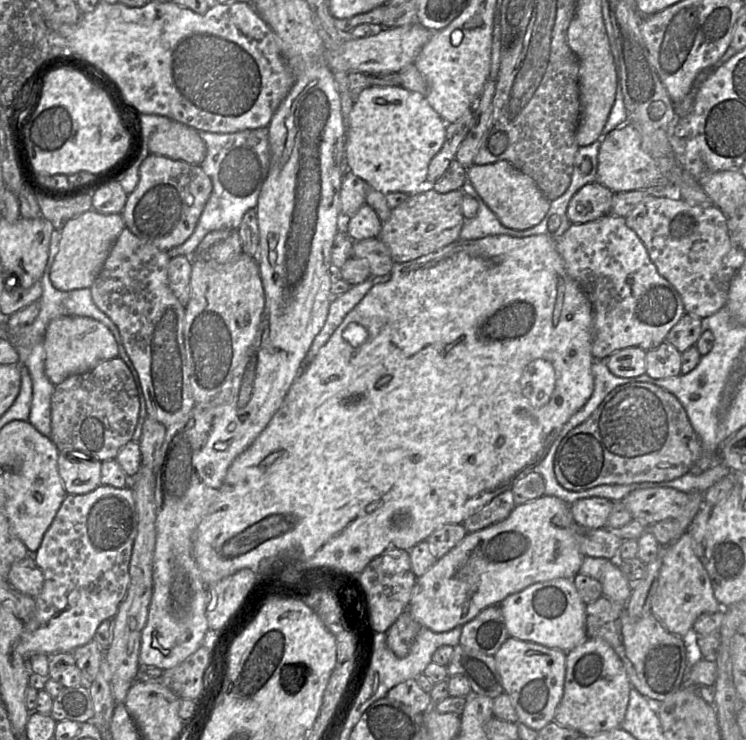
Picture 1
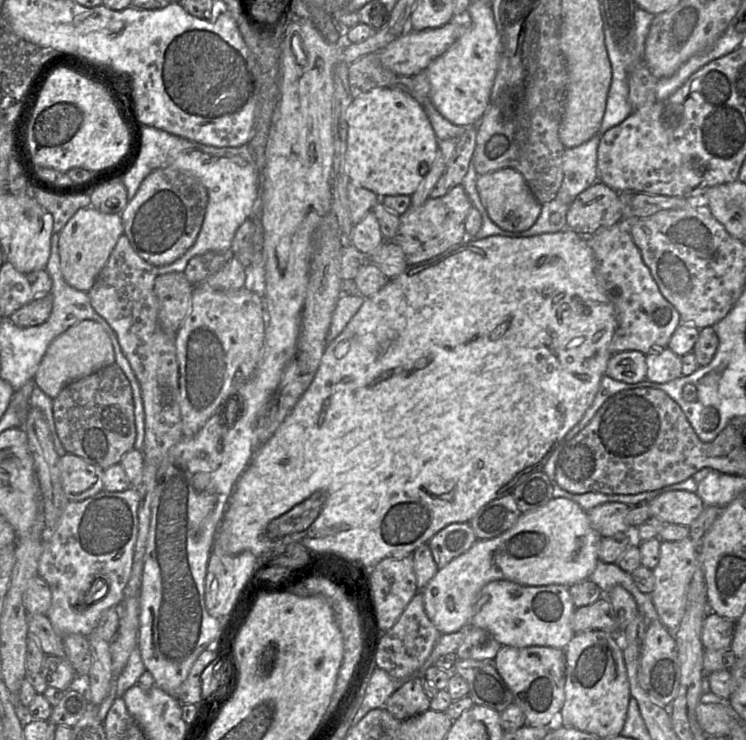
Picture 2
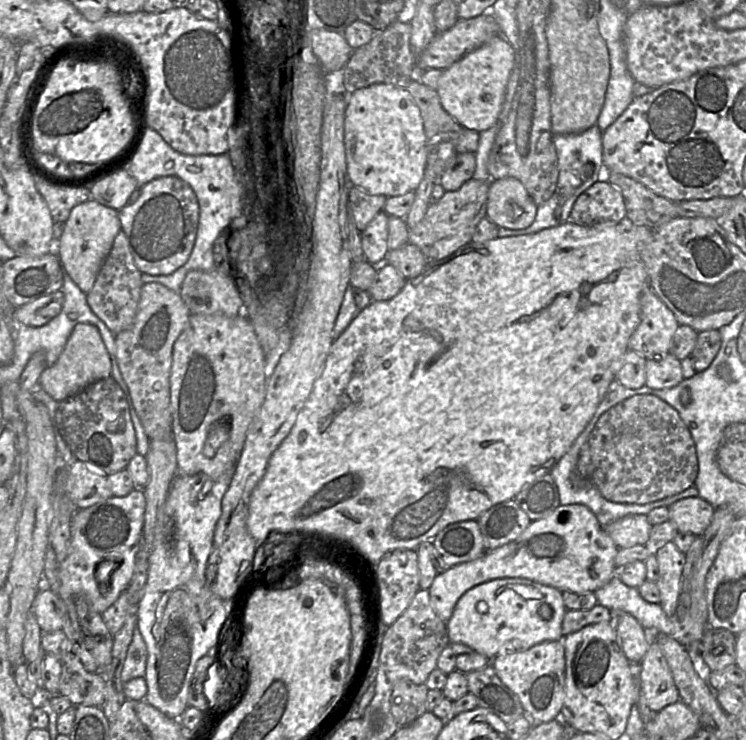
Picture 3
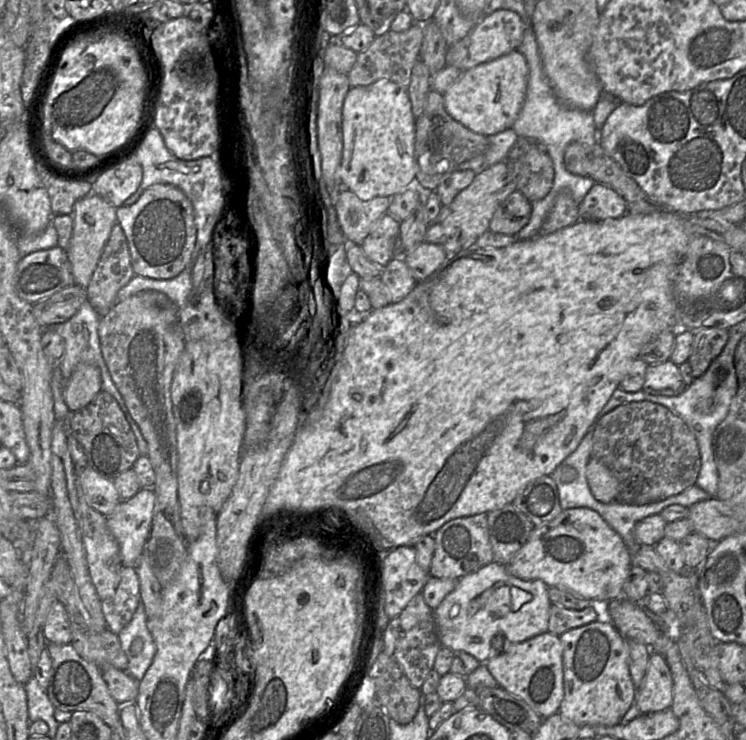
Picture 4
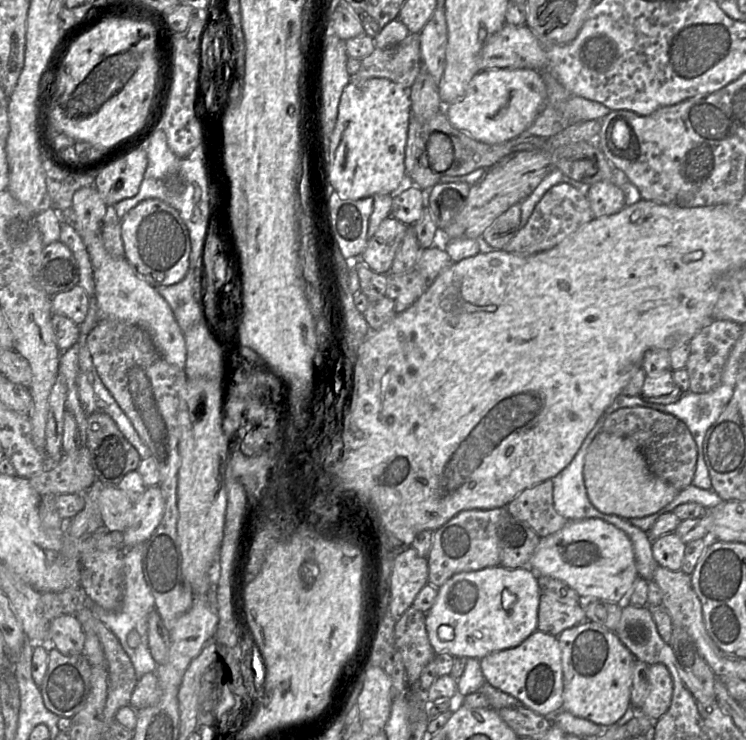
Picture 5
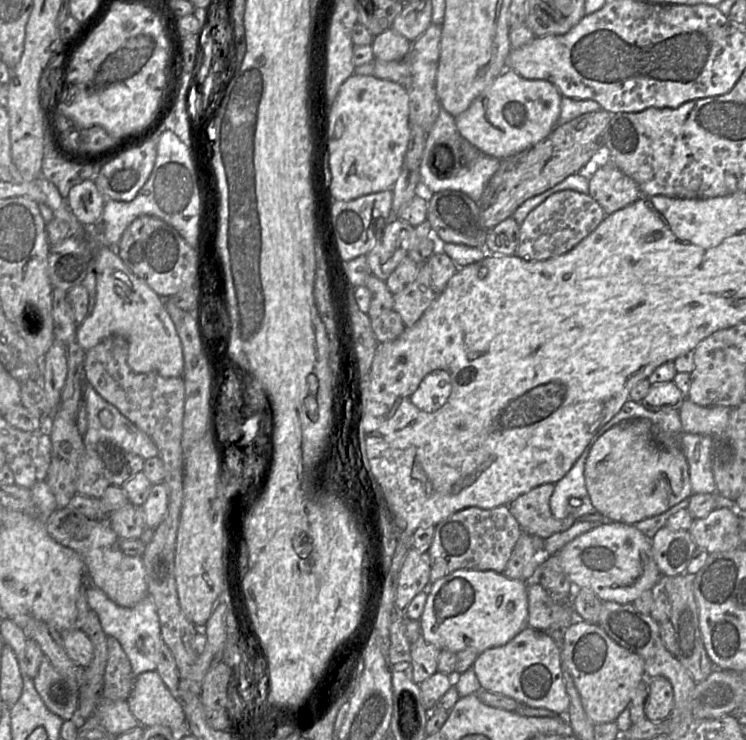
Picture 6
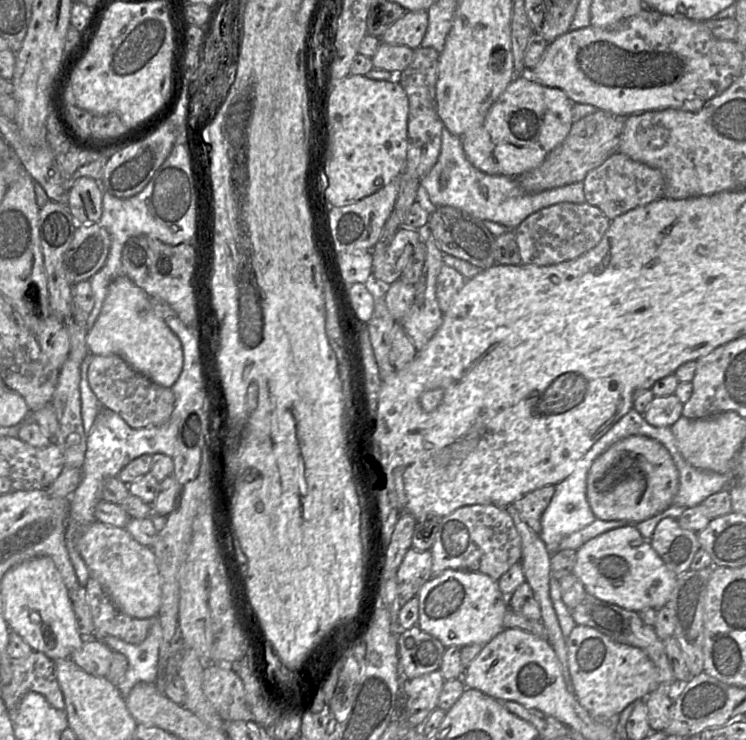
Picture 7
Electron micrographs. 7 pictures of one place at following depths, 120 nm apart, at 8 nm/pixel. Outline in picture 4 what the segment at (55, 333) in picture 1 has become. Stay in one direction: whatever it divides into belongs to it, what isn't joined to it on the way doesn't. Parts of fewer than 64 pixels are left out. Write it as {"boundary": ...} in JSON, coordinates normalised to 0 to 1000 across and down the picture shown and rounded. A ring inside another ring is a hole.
{"boundary":[[[106,491],[91,511],[86,542],[95,557],[119,546],[135,527],[135,503],[126,491]]]}

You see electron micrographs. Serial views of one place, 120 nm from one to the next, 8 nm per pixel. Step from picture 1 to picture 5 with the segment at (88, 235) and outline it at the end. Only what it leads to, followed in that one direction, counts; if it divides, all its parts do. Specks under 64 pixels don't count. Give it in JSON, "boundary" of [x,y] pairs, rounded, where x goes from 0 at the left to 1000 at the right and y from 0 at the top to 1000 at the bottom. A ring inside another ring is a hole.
{"boundary":[[[110,253],[97,268],[97,282],[105,303],[121,314],[135,318],[135,305],[143,277],[127,253]]]}

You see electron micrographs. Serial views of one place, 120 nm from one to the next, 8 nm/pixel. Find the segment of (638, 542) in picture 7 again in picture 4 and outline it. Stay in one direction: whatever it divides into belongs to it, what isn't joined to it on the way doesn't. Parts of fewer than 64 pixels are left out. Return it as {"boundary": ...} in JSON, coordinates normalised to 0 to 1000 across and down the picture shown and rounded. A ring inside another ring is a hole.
{"boundary":[[[765,686],[753,689],[753,692],[741,703],[727,711],[720,711],[712,719],[706,732],[694,745],[689,755],[678,765],[684,776],[700,784],[727,784],[735,793],[747,793],[759,797],[780,809],[791,814],[819,812],[835,804],[835,792],[847,768],[846,749],[838,736],[832,724],[796,689],[790,686]]]}

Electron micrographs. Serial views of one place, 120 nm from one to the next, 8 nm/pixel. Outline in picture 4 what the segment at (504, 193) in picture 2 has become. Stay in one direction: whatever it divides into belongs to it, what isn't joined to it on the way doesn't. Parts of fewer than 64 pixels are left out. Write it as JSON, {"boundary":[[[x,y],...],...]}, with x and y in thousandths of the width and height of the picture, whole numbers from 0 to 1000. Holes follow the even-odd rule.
{"boundary":[[[692,257],[666,281],[654,311],[662,315],[690,318],[708,301],[712,284],[712,273]]]}

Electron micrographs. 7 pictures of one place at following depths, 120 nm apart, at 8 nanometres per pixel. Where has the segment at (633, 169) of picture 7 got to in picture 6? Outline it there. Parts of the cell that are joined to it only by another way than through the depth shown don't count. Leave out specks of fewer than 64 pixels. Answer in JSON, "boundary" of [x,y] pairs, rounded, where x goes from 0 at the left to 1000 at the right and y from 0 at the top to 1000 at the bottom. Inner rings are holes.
{"boundary":[[[816,218],[802,226],[795,235],[790,238],[788,246],[788,264],[807,280],[812,291],[819,291],[838,281],[861,265],[855,249]]]}

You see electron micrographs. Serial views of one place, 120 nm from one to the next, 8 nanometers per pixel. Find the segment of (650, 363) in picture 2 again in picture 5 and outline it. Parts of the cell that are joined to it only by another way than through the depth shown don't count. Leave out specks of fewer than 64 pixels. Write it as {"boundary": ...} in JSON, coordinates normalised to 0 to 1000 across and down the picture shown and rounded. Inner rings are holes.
{"boundary":[[[897,499],[879,508],[866,508],[859,538],[870,545],[898,546],[908,543],[917,532],[902,511],[902,500]]]}

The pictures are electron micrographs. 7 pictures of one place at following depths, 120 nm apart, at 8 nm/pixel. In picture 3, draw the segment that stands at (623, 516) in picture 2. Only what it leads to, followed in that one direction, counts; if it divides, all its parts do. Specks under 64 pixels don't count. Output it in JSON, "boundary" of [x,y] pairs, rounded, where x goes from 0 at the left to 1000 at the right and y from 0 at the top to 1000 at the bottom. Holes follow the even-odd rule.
{"boundary":[[[842,695],[810,712],[830,742],[870,734],[873,714],[867,696],[859,695]]]}

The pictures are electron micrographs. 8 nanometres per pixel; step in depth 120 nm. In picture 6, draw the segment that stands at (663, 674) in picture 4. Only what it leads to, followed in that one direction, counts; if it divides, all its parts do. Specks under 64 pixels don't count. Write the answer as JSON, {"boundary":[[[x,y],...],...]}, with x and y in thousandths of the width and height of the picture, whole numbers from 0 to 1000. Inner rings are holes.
{"boundary":[[[881,914],[870,919],[865,969],[873,974],[893,972],[903,955],[903,936],[899,922]]]}

